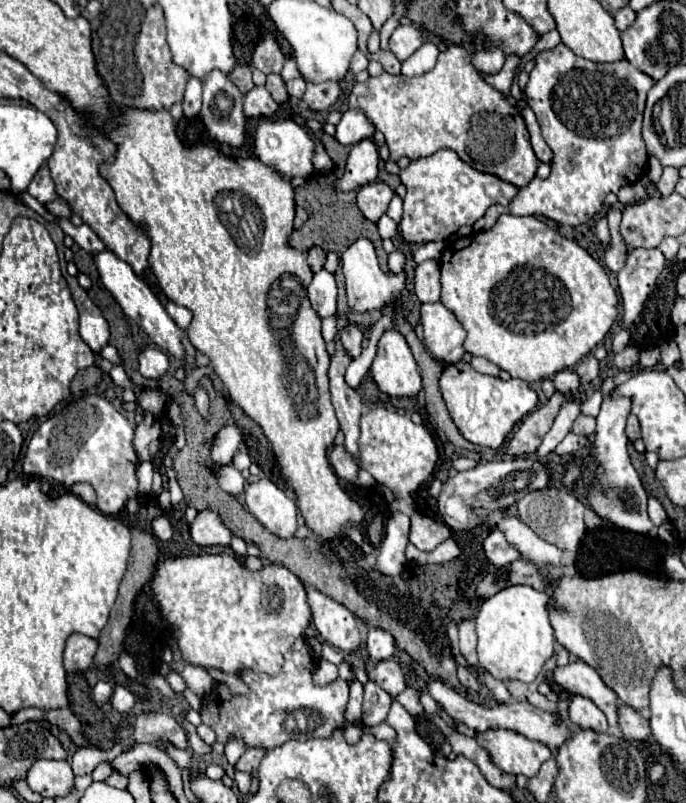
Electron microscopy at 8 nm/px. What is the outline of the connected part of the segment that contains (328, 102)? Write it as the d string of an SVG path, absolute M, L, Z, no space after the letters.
M319 82L319 84L307 84L307 92L303 96L303 102L313 110L313 112L321 112L325 114L333 104L335 100L339 98L341 94L341 88L339 88L339 82Z

